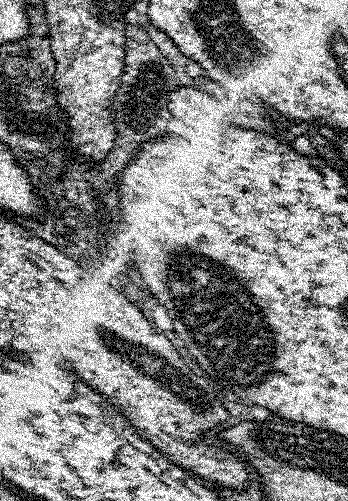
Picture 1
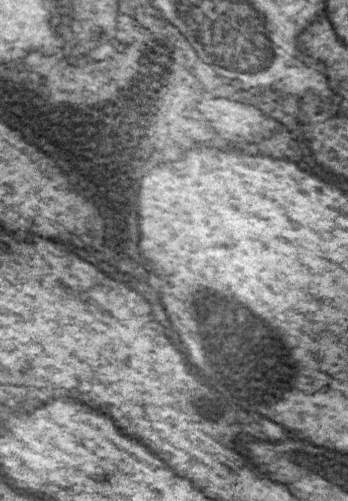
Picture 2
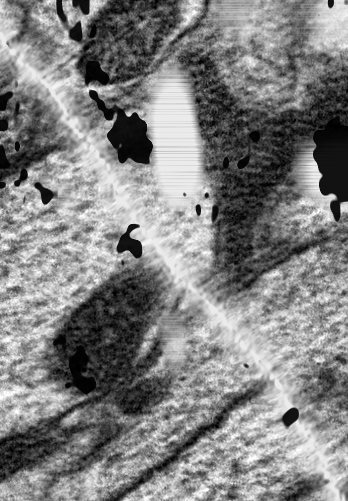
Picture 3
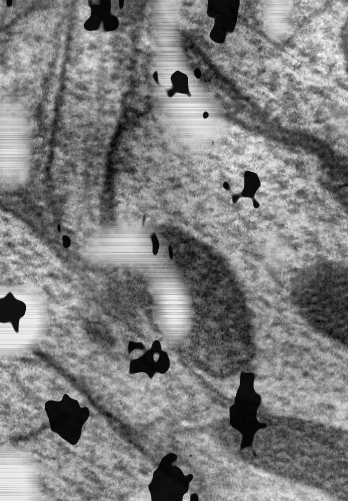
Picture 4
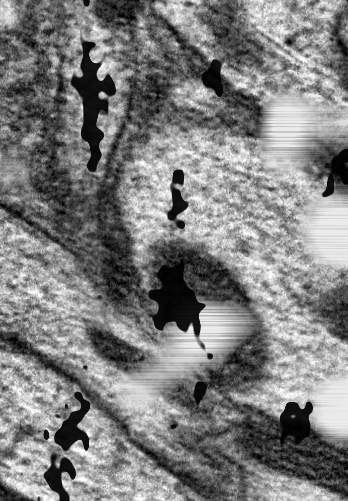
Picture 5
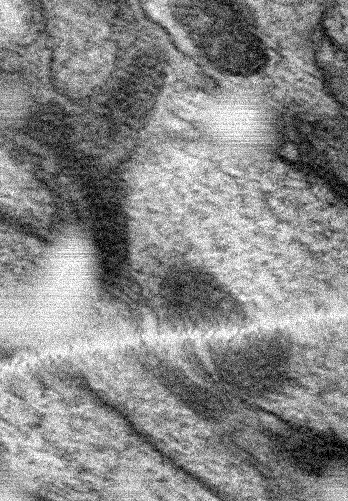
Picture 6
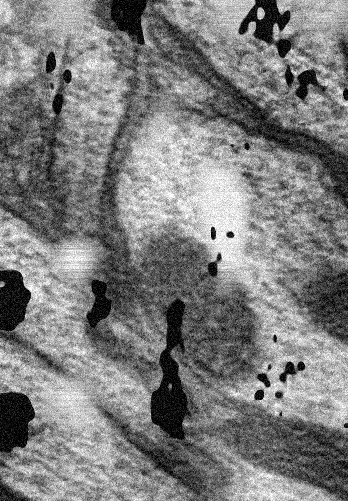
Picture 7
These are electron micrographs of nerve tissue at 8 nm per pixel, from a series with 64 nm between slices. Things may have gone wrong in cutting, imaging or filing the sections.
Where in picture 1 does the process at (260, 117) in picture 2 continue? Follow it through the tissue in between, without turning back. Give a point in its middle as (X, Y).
(195, 108)

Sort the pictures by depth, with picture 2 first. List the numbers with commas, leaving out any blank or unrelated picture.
2, 3, 6, 1, 5, 7, 4

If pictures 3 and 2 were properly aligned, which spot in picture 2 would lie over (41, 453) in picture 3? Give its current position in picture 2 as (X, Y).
(299, 462)

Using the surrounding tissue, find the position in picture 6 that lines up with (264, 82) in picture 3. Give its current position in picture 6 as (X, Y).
(81, 75)

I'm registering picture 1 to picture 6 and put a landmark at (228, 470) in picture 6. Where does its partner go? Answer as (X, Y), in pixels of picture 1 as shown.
(223, 467)

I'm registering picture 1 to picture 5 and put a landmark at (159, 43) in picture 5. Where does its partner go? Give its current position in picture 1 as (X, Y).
(155, 48)

